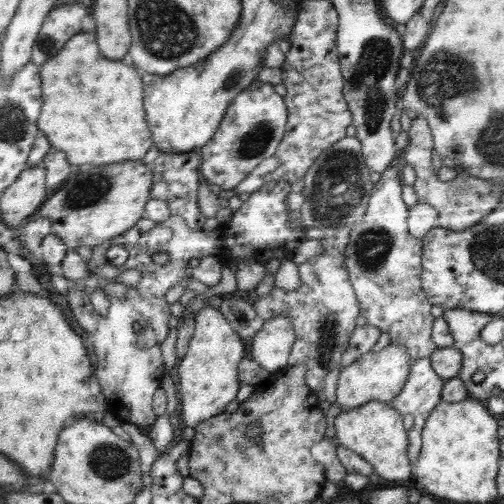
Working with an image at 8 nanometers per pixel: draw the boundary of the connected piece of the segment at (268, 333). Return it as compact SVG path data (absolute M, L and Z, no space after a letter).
M274 316L262 324L250 341L250 359L264 370L276 375L287 366L295 341L295 332L290 318Z

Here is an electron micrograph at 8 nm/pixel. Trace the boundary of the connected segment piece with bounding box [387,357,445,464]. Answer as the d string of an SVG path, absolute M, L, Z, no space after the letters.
M418 358L410 365L410 374L406 383L402 387L400 394L397 394L388 405L392 406L393 410L396 410L400 415L406 416L409 414L414 418L414 430L410 432L410 460L414 464L414 460L418 458L418 452L420 452L420 432L424 426L424 422L427 421L429 415L434 411L434 406L438 406L442 401L442 391L445 380L440 378L431 366L431 360L429 358Z

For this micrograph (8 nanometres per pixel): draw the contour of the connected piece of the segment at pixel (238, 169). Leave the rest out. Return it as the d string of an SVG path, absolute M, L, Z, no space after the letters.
M256 78L248 88L239 93L232 102L232 110L228 110L228 118L224 118L224 126L216 130L216 138L208 142L208 146L198 150L201 164L199 175L210 183L217 184L224 190L232 190L245 181L264 160L271 160L286 133L287 108L282 96L274 89L274 85Z

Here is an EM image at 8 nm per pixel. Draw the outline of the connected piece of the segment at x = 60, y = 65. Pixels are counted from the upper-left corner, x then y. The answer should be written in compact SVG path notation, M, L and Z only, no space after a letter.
M97 33L77 34L52 62L44 64L46 106L40 128L78 167L143 161L156 145L146 112L146 92L147 85L133 63L128 66L106 58L100 50Z

